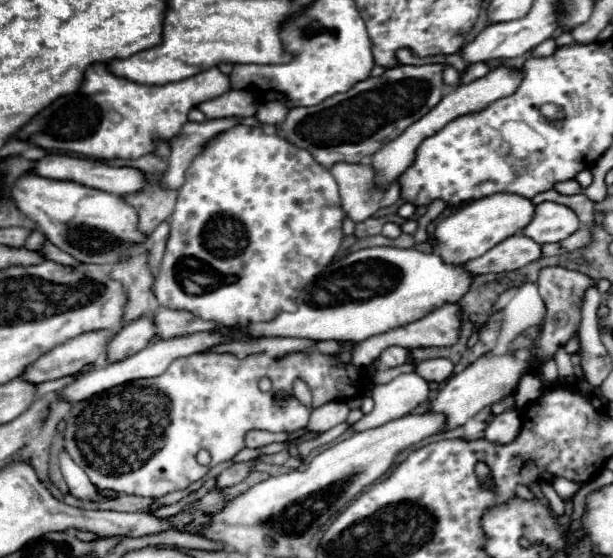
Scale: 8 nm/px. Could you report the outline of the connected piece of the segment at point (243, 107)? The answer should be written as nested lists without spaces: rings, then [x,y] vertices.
[[[230,89],[220,97],[208,99],[198,105],[198,109],[208,117],[208,119],[222,119],[222,117],[250,117],[256,113],[256,99],[250,91],[236,91]]]

